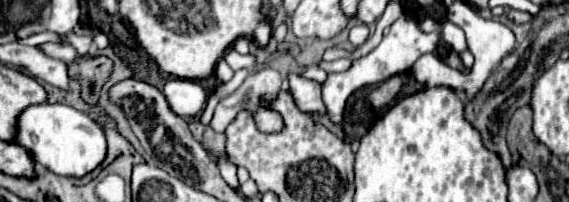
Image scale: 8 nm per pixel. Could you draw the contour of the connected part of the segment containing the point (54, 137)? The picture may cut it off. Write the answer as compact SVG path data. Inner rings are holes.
M30 105L16 121L16 143L28 149L32 159L56 175L82 177L96 169L106 157L106 137L100 125L84 111L68 105Z

